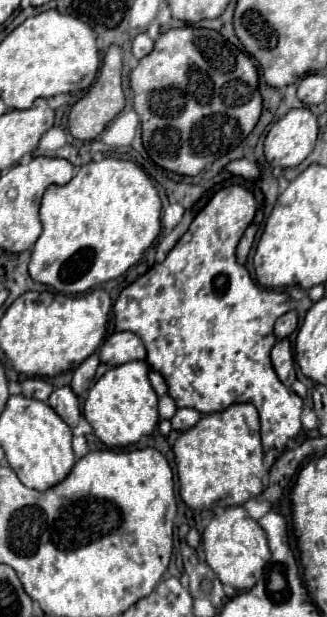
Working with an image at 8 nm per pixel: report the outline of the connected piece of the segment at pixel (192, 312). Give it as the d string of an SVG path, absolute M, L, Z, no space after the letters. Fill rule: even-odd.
M232 185L232 187L220 189L220 191L210 199L210 203L194 217L194 221L190 223L190 229L180 237L180 241L174 245L174 249L168 253L168 257L166 257L162 263L156 263L156 265L154 265L152 269L148 269L142 277L138 277L134 283L130 283L128 287L124 287L124 289L120 291L120 295L118 295L116 303L114 303L114 315L116 315L116 331L132 331L132 333L136 333L136 335L142 339L142 343L144 343L144 347L146 347L146 351L148 351L146 361L166 379L166 383L168 383L168 395L176 401L178 407L192 407L192 409L196 409L196 411L200 411L200 413L214 413L214 411L222 411L222 409L226 409L228 405L238 403L238 401L240 401L240 403L252 403L252 405L258 409L258 413L260 413L262 446L264 451L268 451L268 449L272 449L272 447L284 449L286 443L288 443L288 439L298 435L298 431L300 431L300 427L302 427L302 423L300 423L302 397L296 395L290 387L286 387L286 385L278 379L278 375L276 375L276 371L274 371L274 367L272 367L272 361L270 361L270 349L274 347L274 341L276 341L276 337L274 337L274 321L276 321L280 315L284 315L286 311L290 311L290 297L288 297L284 291L264 289L264 287L256 285L256 283L252 281L248 269L246 269L244 265L238 265L238 263L236 263L236 245L238 245L242 233L246 231L246 227L252 223L254 213L256 213L256 199L254 199L254 195L252 195L248 189L244 189L244 187L240 187L240 185Z

